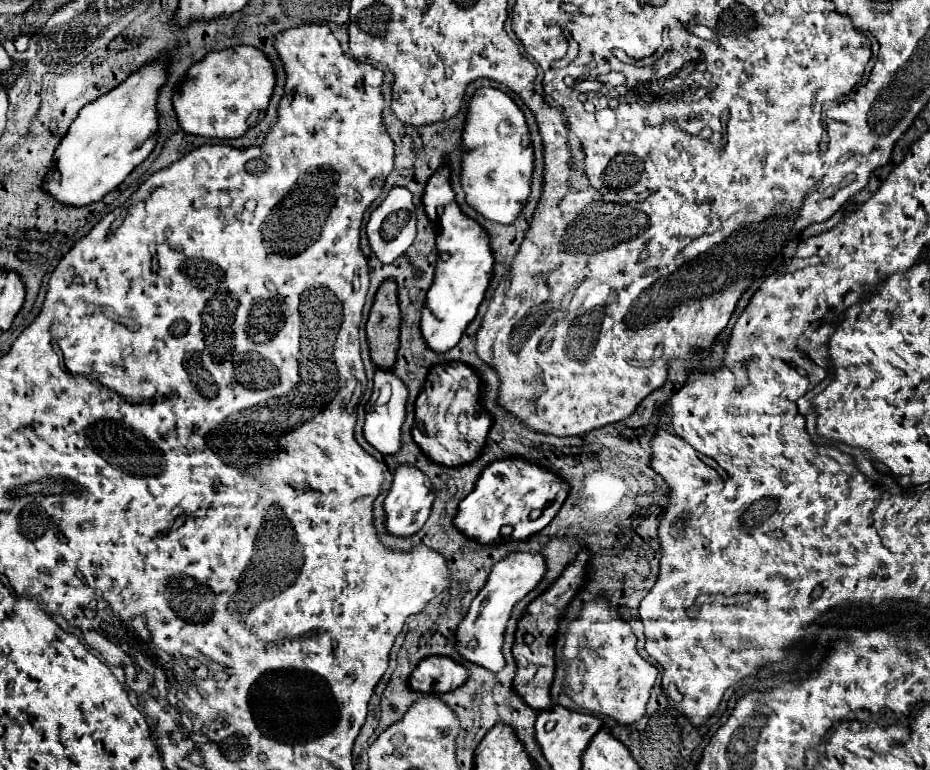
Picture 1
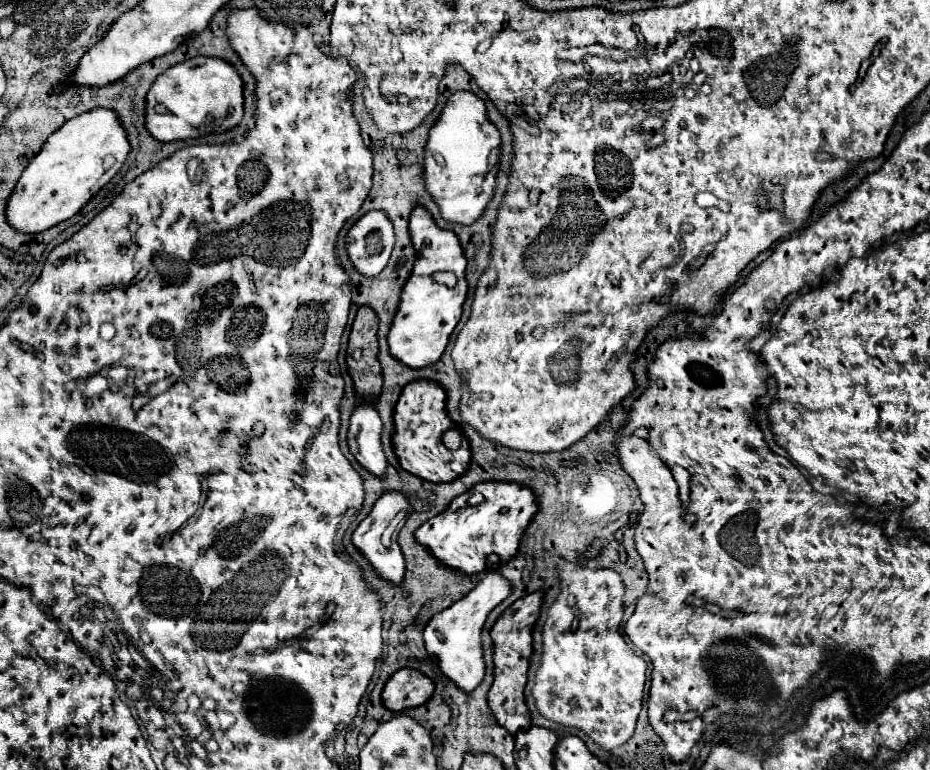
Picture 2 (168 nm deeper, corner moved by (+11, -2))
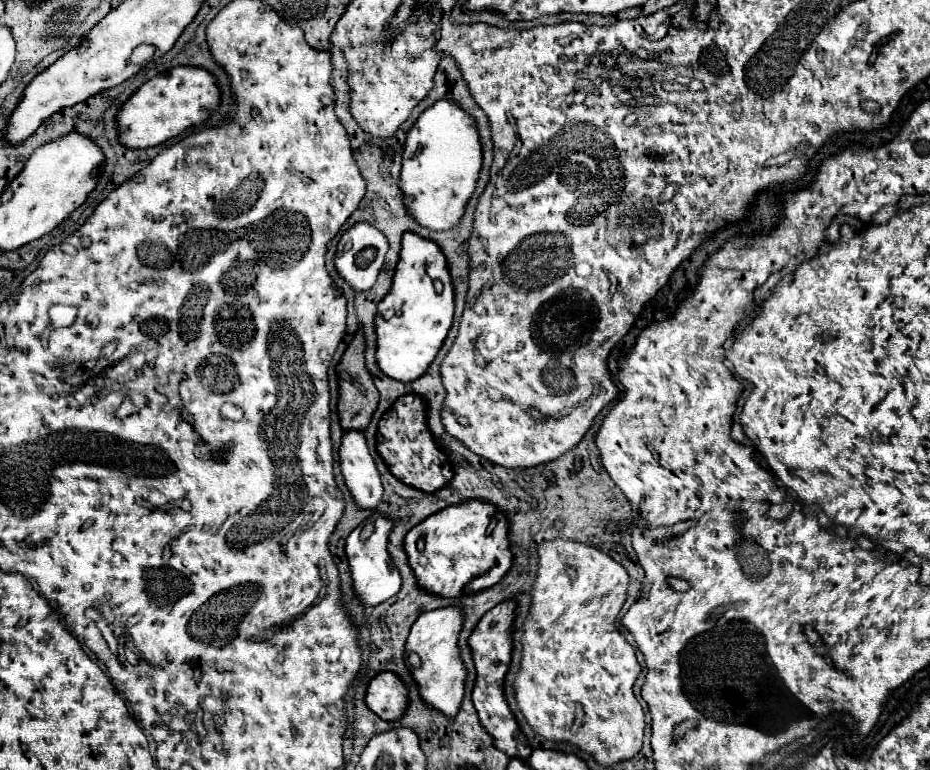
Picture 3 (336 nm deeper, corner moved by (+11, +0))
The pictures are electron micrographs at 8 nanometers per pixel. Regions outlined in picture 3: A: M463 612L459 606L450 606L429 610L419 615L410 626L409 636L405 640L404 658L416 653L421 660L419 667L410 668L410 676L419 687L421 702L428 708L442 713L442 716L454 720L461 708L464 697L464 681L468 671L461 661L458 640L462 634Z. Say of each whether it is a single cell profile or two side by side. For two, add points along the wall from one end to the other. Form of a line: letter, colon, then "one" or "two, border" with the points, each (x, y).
A: one

